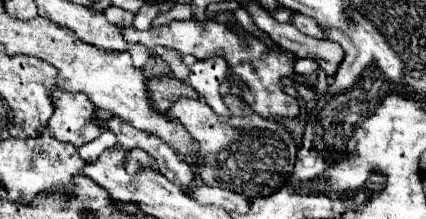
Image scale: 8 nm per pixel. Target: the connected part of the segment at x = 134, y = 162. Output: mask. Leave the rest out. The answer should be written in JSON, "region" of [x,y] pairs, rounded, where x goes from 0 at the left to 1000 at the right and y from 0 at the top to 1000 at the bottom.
{"region":[[[298,680],[293,689],[293,763],[303,781],[303,799],[326,799],[326,781],[336,763],[364,763],[359,744],[359,717],[345,699],[345,689],[331,689],[331,680]]]}

